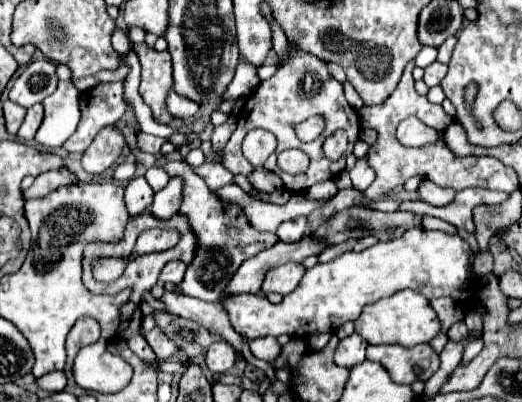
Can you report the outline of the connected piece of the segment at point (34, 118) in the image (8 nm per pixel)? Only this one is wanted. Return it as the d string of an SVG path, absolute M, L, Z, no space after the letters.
M34 104L28 108L28 114L18 130L18 138L24 140L24 142L32 142L34 140L34 134L42 122L42 114L44 114L44 106L42 104Z

